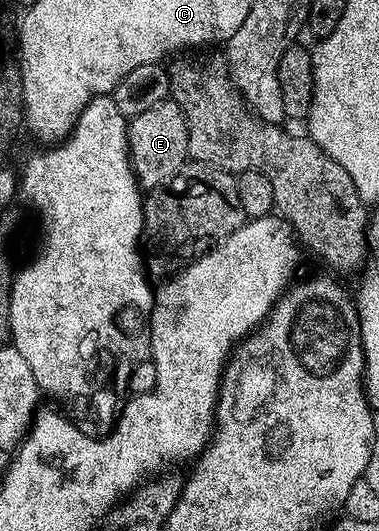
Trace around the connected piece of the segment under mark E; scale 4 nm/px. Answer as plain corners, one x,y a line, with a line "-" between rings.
173,99
160,101
160,105
152,105
152,109
144,109
144,113
133,116
128,123
128,145
130,146
130,163
134,166
134,176
138,179
138,186
143,189
153,189
163,186
181,167
188,162
188,121
180,109
180,105

